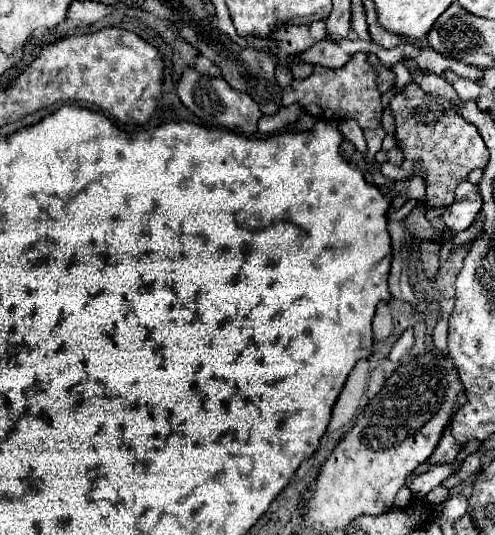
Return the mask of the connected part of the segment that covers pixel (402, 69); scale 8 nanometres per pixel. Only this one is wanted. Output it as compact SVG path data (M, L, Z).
M401 61L401 63L397 63L397 65L393 67L393 71L395 71L395 75L397 75L397 83L395 83L397 89L403 89L403 85L409 85L409 83L413 81L413 77L411 77L411 73L409 73L409 69L413 69L413 67L417 67L415 61Z

